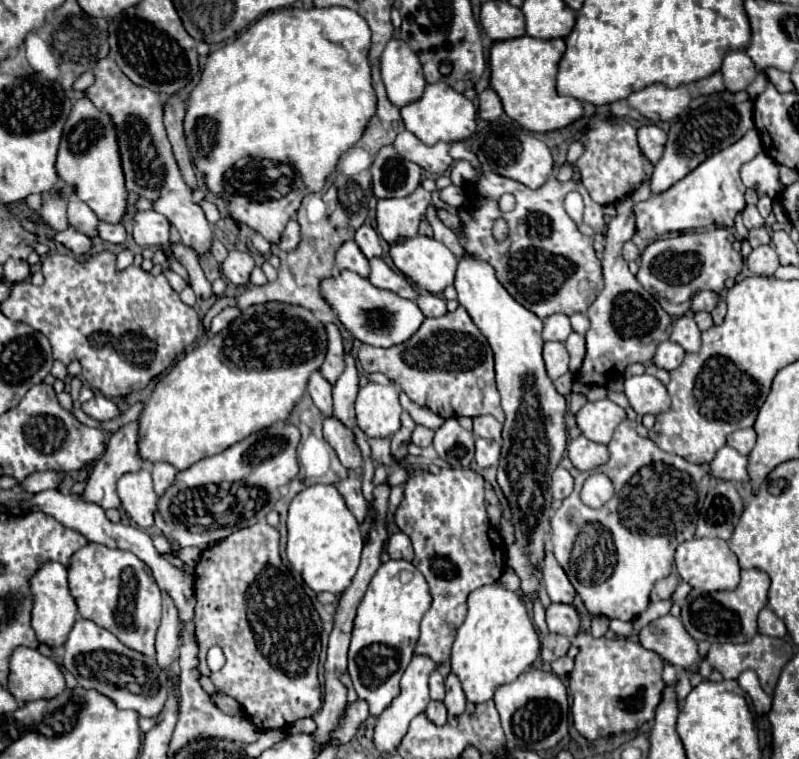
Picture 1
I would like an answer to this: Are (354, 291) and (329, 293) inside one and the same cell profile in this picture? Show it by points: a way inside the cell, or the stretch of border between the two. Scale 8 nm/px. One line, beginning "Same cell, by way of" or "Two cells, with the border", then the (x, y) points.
Same cell, by way of (341, 301)

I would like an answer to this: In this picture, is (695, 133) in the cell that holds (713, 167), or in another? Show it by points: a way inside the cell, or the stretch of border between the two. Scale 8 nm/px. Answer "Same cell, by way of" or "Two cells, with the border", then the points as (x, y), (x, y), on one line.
Two cells, with the border (687, 176), (703, 163), (705, 159), (722, 151), (724, 148), (730, 147), (732, 144)

